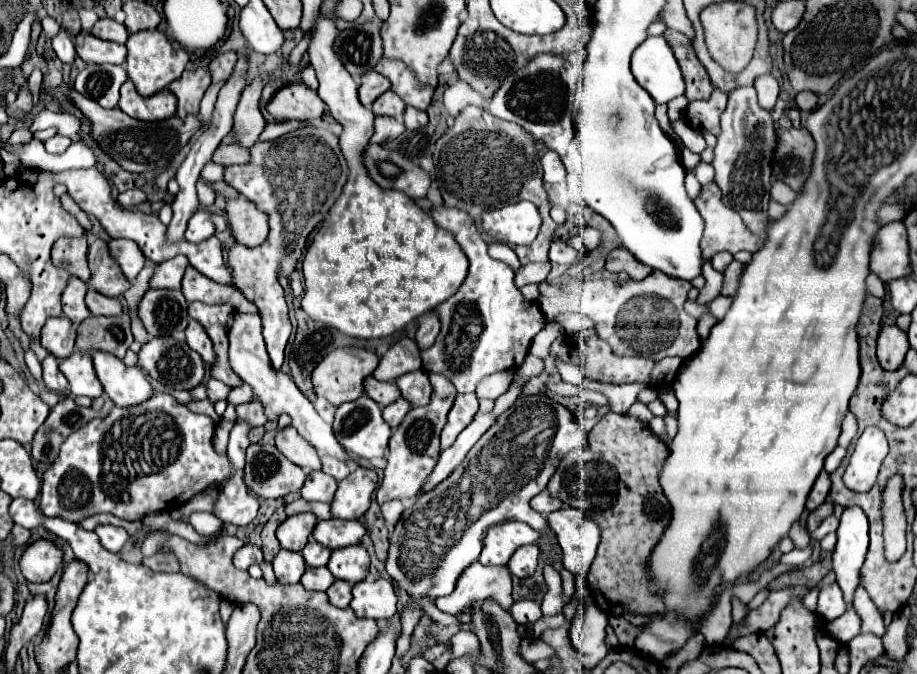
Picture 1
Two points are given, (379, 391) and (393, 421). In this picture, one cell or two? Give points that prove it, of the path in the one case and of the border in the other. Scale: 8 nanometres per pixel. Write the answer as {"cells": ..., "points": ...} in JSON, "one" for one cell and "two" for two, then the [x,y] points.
{"cells":"two","points":[[382,410],[384,410],[384,407],[390,405],[390,403],[394,403],[394,401],[396,401],[396,399],[399,399],[401,396]]}

